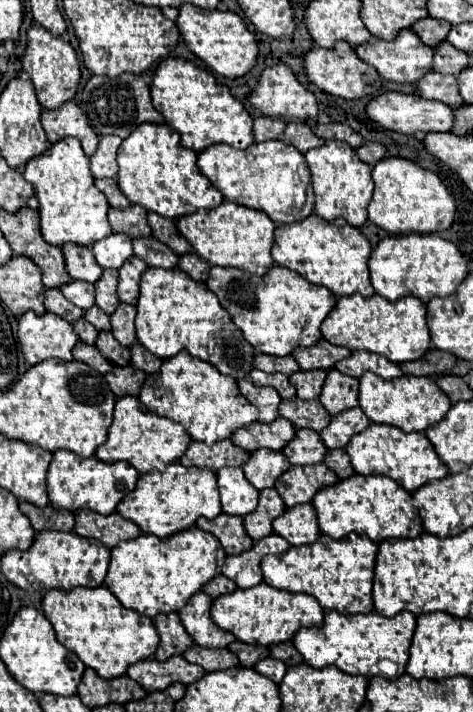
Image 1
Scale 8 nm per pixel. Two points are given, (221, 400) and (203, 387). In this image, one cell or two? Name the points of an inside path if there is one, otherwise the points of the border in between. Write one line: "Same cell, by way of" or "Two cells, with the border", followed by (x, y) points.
Same cell, by way of (212, 392)

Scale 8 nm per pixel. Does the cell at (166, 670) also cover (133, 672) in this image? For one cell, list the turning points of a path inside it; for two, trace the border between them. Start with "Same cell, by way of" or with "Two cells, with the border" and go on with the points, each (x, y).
Same cell, by way of (137, 669)

